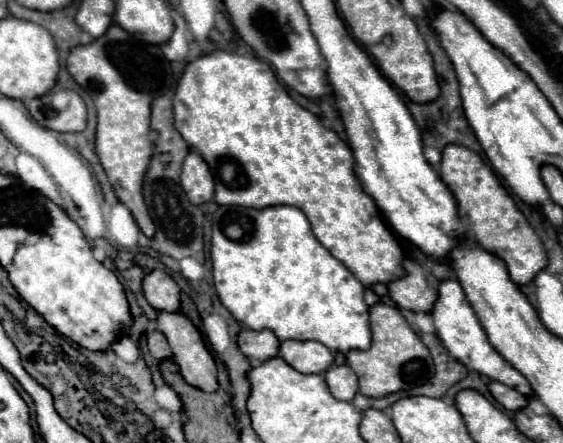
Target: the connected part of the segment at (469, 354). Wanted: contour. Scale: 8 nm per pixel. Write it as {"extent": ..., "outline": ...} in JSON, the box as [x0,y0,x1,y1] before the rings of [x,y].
{"extent":[432,278,534,398],"outline":[[[450,278],[450,280],[444,280],[440,282],[440,296],[434,304],[434,310],[432,310],[432,318],[434,318],[434,326],[436,326],[436,334],[440,338],[440,342],[444,344],[444,348],[448,348],[448,354],[450,356],[456,356],[456,360],[460,360],[468,370],[474,370],[482,376],[488,376],[492,380],[498,380],[506,386],[512,386],[516,388],[520,394],[532,398],[534,396],[534,390],[532,386],[528,384],[528,380],[516,370],[512,368],[496,350],[494,346],[488,342],[488,336],[484,332],[484,328],[480,326],[472,306],[468,304],[460,284],[456,278]]]}

